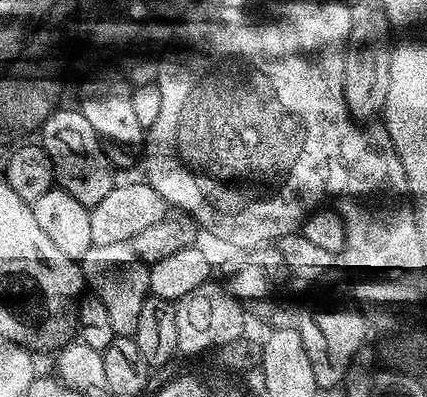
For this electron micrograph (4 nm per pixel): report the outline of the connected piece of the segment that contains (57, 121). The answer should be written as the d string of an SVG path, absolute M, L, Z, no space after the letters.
M56 108L42 122L40 127L40 145L48 152L52 160L54 181L68 196L76 196L80 204L91 207L100 204L116 184L116 171L108 156L102 150L103 139L99 138L96 128L88 124L81 109L62 110Z

